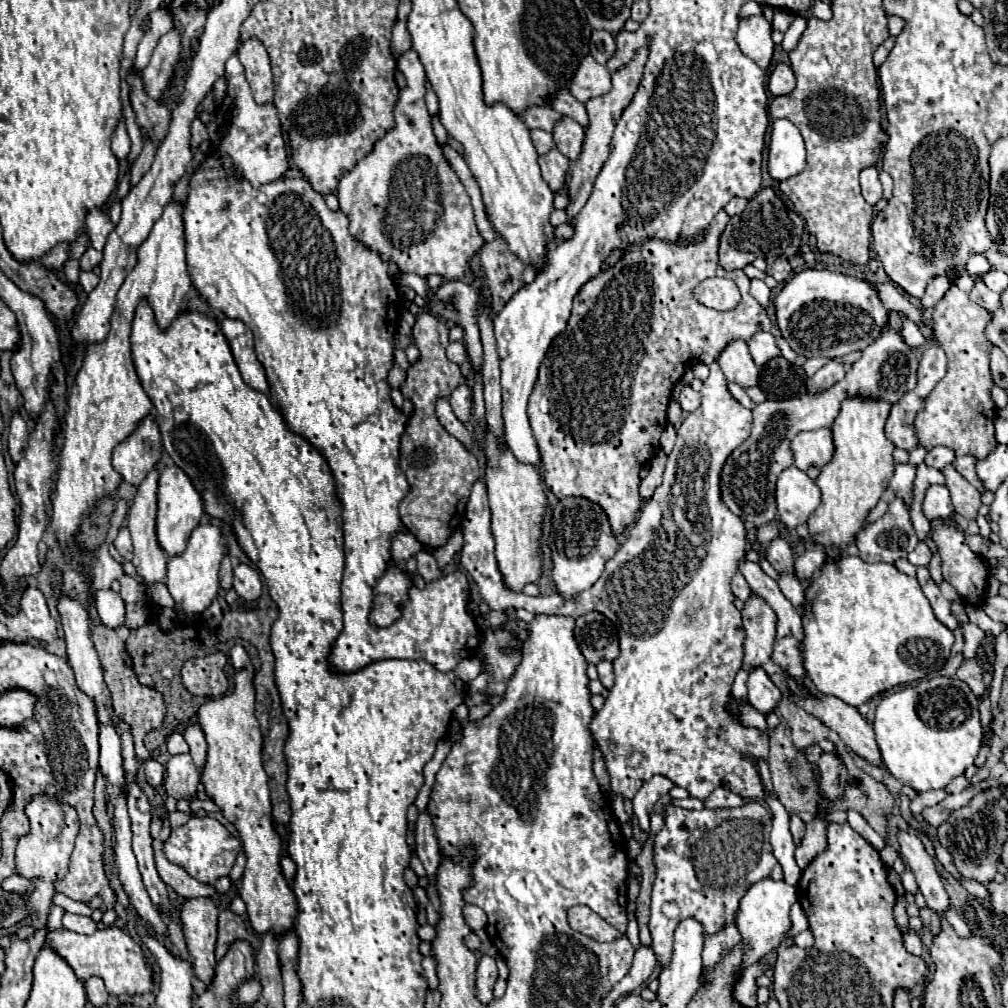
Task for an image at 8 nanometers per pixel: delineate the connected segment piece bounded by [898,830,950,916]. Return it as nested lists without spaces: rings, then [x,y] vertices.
[[[898,832],[898,842],[900,842],[900,856],[906,858],[920,892],[926,898],[928,908],[932,908],[936,914],[944,916],[944,912],[950,908],[950,898],[942,886],[942,880],[934,868],[934,860],[928,856],[924,844],[914,832]]]

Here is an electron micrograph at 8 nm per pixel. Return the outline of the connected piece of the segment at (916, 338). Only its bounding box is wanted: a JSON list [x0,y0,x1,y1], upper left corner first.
[900,314,926,348]

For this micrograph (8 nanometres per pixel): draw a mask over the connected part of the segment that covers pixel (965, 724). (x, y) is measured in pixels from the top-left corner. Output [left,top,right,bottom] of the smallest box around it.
[874,676,982,792]

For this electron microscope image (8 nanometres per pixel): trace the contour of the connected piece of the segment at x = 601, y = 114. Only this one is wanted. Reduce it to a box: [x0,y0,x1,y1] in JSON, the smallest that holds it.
[566,46,648,220]

